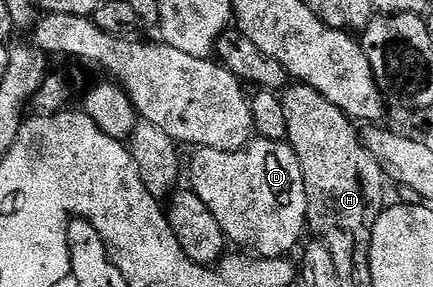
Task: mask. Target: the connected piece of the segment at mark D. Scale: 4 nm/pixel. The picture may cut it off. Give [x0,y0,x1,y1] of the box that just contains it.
[188,137,308,259]

